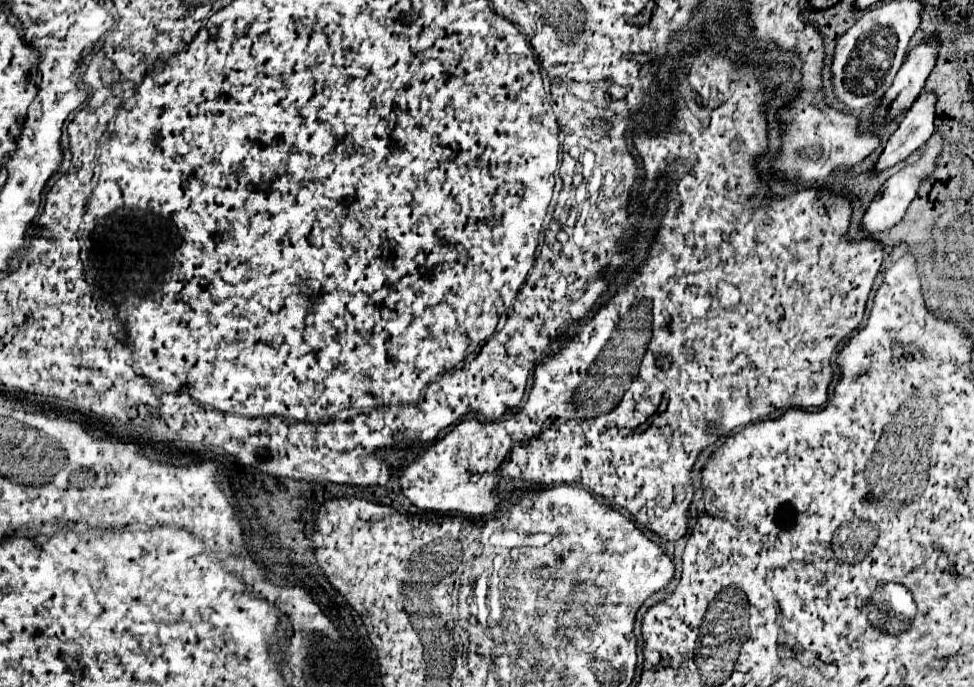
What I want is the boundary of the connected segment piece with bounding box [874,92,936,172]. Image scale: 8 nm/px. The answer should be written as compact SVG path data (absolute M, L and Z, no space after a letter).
M922 92L912 108L904 114L898 130L888 138L884 152L874 164L876 172L888 170L894 164L906 160L914 150L926 144L926 140L934 134L934 92Z

